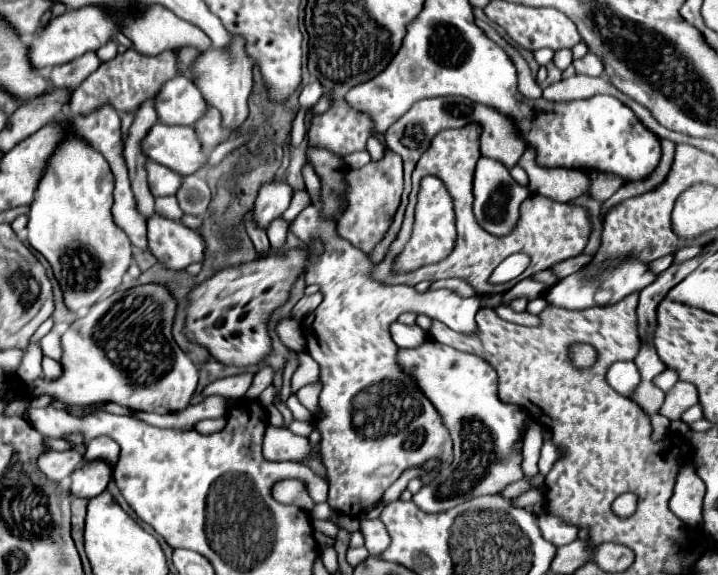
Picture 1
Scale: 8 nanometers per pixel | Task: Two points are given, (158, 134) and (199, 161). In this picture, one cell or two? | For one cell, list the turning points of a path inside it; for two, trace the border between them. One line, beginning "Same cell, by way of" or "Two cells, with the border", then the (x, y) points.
Same cell, by way of (177, 143)

